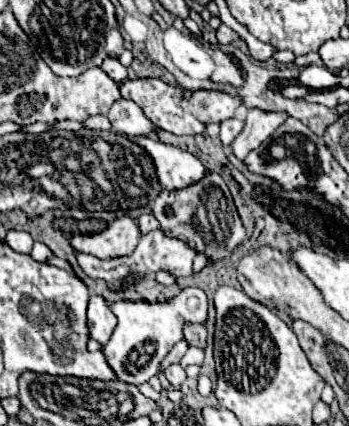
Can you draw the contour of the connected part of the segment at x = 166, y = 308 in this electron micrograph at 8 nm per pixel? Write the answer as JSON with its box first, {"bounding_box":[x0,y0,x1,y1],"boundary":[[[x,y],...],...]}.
{"bounding_box":[104,287,208,385],"boundary":[[[186,287],[178,297],[168,303],[150,305],[120,301],[112,305],[112,311],[118,317],[118,325],[104,347],[104,357],[120,381],[140,385],[158,373],[162,359],[168,355],[172,345],[182,339],[182,327],[186,321],[206,321],[208,301],[206,293],[200,287]]]}

